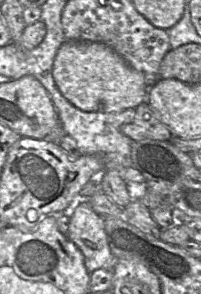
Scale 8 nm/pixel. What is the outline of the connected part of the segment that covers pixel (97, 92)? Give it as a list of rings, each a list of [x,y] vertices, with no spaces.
[[[66,40],[59,48],[53,78],[61,94],[85,112],[119,113],[147,101],[145,76],[132,68],[111,47],[100,42]]]

